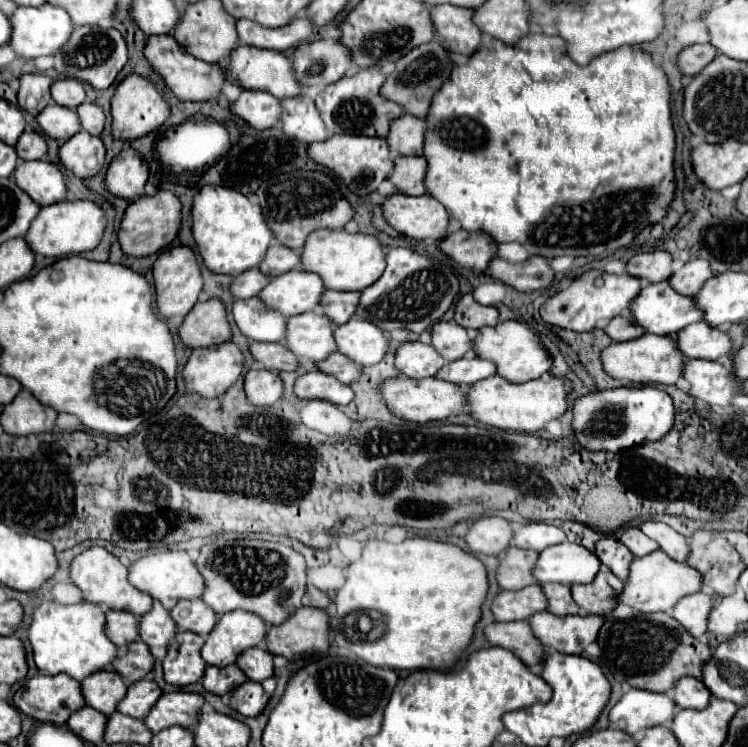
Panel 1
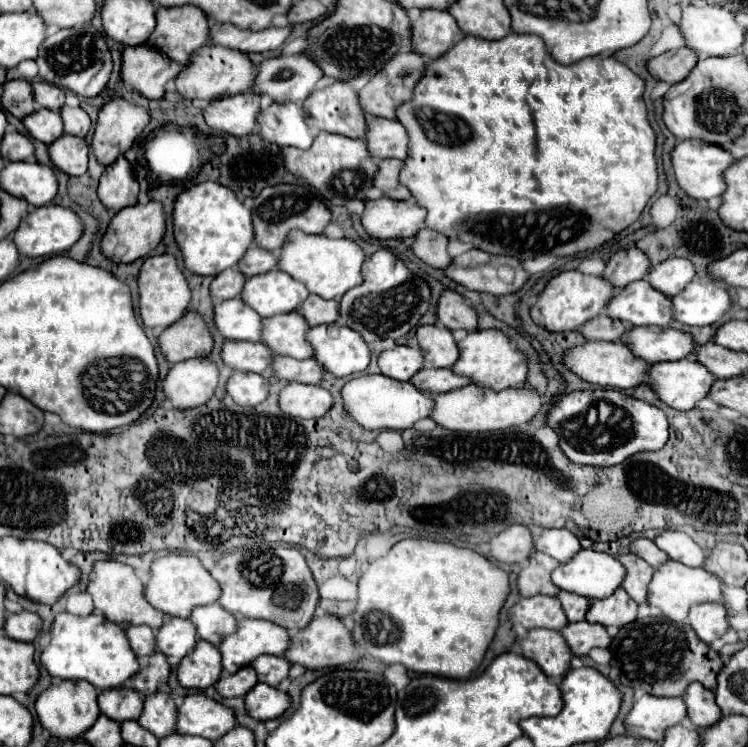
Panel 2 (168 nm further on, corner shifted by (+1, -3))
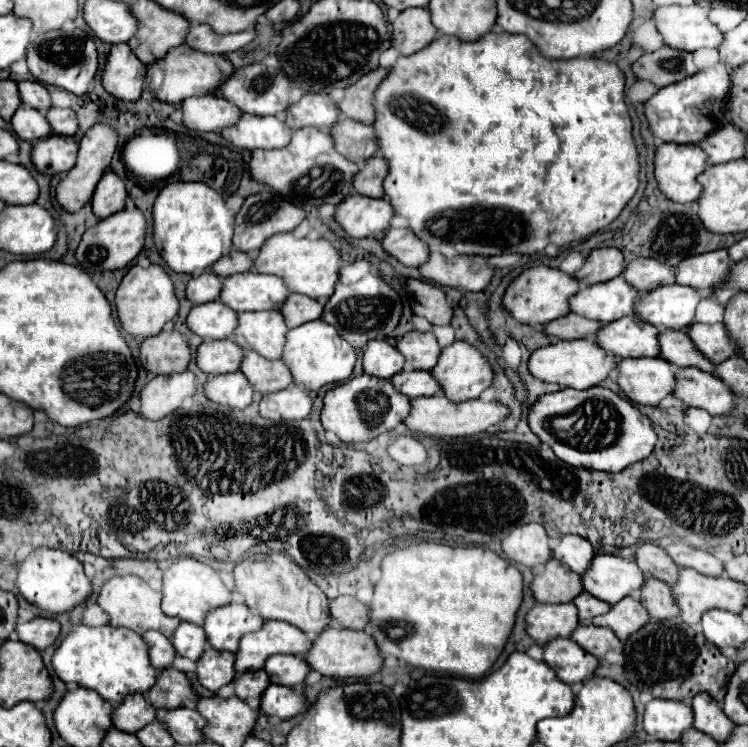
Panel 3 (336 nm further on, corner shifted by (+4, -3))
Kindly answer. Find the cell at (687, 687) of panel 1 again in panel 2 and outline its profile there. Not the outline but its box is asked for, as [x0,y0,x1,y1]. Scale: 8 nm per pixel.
[683,682,721,728]

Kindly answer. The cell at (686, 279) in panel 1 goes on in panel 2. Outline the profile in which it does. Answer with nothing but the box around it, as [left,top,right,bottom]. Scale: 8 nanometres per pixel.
[649,258,695,298]

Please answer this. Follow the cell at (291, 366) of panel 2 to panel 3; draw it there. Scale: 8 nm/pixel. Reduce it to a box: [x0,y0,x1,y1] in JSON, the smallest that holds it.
[240,352,292,394]

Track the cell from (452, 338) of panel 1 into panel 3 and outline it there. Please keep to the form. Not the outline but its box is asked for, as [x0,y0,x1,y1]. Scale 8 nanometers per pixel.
[396,332,440,370]

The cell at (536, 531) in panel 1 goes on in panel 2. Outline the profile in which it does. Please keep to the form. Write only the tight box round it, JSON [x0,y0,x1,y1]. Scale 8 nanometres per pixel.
[533,528,581,562]

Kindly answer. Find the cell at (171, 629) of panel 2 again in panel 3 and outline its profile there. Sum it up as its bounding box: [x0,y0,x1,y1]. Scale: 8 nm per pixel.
[172,622,206,660]

